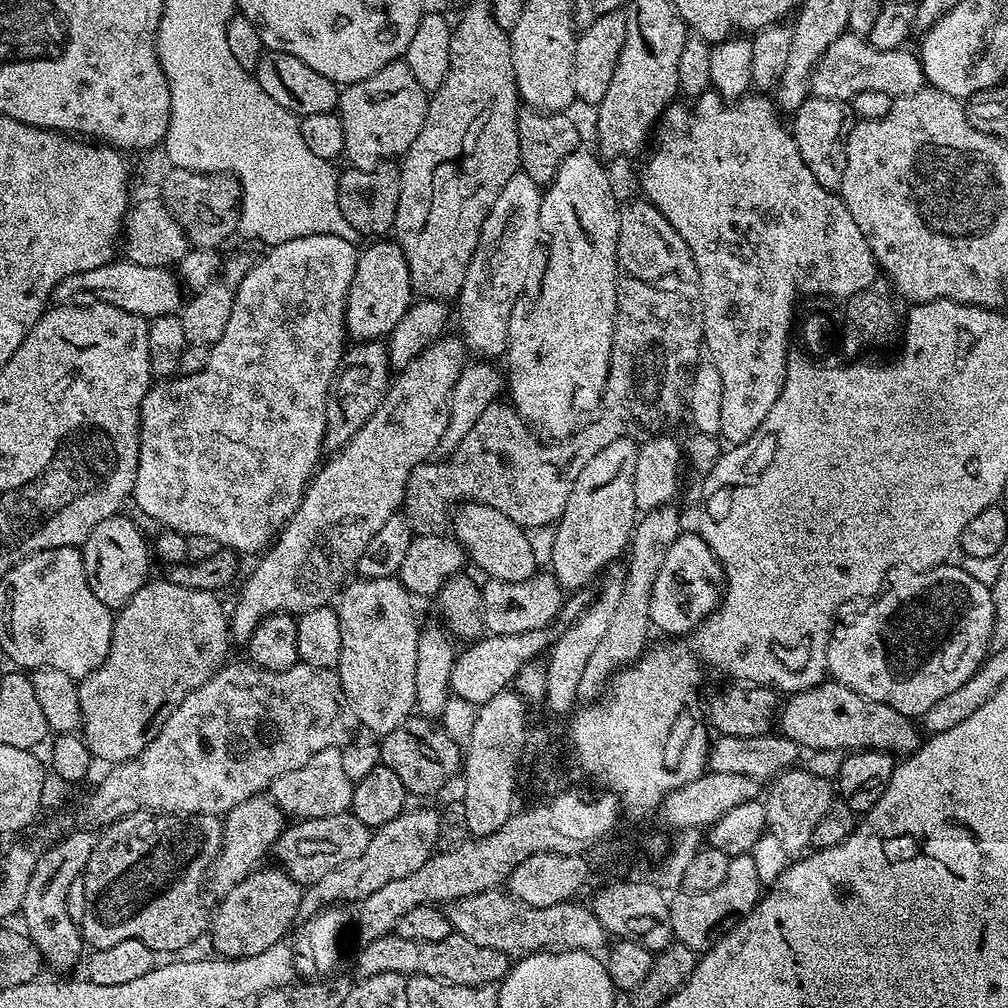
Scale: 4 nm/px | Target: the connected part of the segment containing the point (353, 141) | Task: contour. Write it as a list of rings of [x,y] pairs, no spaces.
[[[403,59],[382,66],[382,70],[370,78],[347,85],[340,93],[338,105],[342,130],[346,134],[347,163],[353,168],[370,170],[378,163],[403,157],[426,122],[429,99],[429,93],[418,86],[418,78],[414,78]]]

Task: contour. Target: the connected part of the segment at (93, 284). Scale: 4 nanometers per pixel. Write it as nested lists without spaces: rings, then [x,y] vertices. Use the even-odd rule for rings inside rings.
[[[126,258],[111,260],[106,266],[98,266],[98,270],[86,270],[68,276],[61,284],[56,285],[55,299],[68,302],[75,292],[93,292],[95,299],[101,304],[113,304],[130,314],[138,314],[148,320],[159,316],[174,316],[182,307],[180,292],[182,284],[177,273],[171,267],[138,266]]]

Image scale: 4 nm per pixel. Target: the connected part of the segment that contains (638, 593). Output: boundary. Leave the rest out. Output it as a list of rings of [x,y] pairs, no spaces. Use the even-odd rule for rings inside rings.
[[[675,506],[652,508],[645,511],[636,521],[632,538],[626,549],[626,567],[622,582],[622,595],[614,613],[614,619],[606,629],[606,635],[598,641],[598,646],[590,653],[590,662],[582,669],[582,679],[578,682],[577,701],[595,702],[604,695],[608,681],[622,668],[627,668],[649,647],[648,632],[653,631],[650,618],[650,594],[654,594],[654,581],[658,570],[662,570],[662,561],[670,551],[670,546],[682,534],[680,512]]]

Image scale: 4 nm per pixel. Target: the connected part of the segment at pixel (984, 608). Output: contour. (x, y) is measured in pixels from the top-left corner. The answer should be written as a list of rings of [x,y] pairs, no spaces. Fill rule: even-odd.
[[[956,562],[939,564],[937,568],[931,568],[925,572],[904,570],[895,579],[869,603],[873,604],[865,612],[860,612],[857,616],[850,617],[845,624],[837,623],[833,627],[832,637],[828,640],[828,670],[831,679],[836,680],[839,684],[850,686],[850,690],[854,690],[874,702],[894,706],[894,710],[898,710],[902,714],[920,718],[923,717],[926,710],[930,710],[930,706],[934,706],[934,702],[941,701],[942,698],[946,698],[946,694],[953,693],[954,690],[958,690],[958,686],[965,684],[979,670],[980,665],[984,663],[989,655],[990,645],[992,644],[992,631],[994,630],[994,598],[989,585],[978,582],[978,578],[970,578],[970,574],[966,574],[964,567]]]

